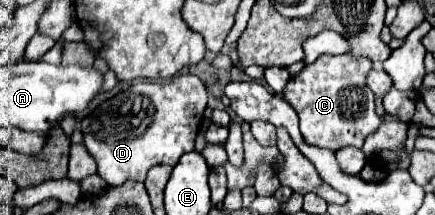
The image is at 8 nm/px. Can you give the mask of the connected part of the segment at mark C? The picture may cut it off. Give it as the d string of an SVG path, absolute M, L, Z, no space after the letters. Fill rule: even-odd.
M322 55L314 63L306 65L298 77L292 77L284 89L284 97L300 117L300 133L306 143L314 147L326 147L338 151L342 147L362 149L368 135L376 133L382 119L376 115L374 93L366 87L366 75L372 69L370 59L354 59L352 55Z

